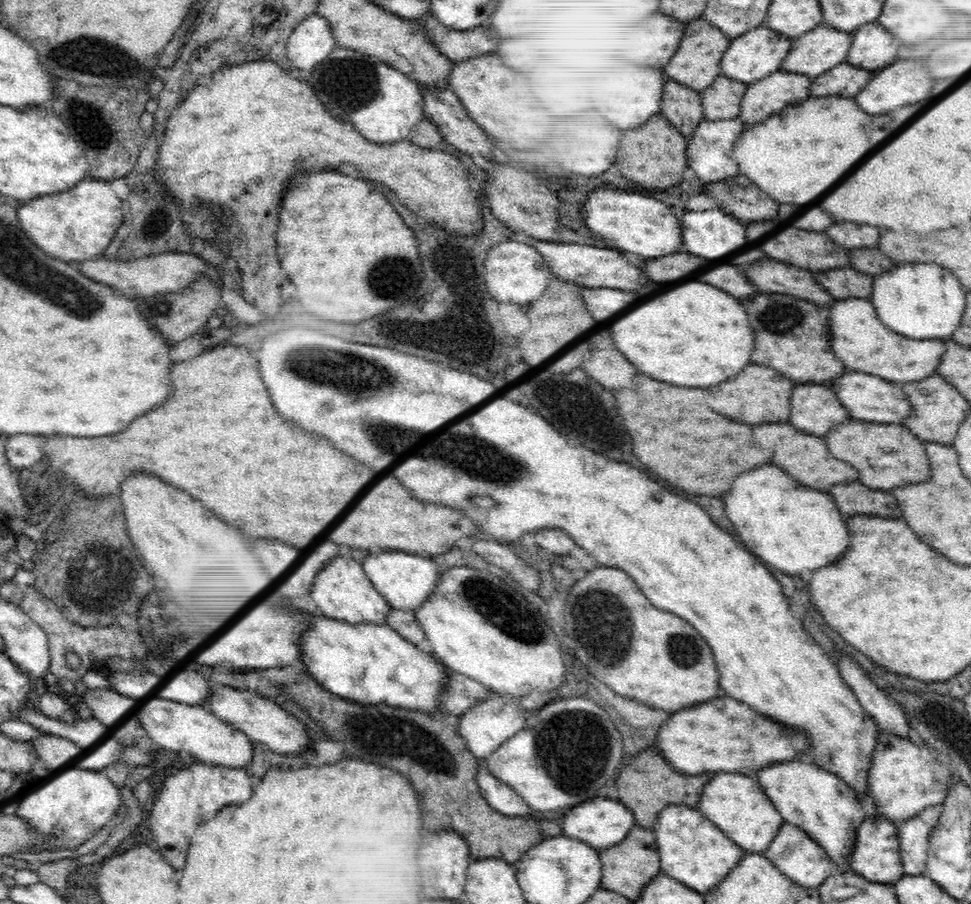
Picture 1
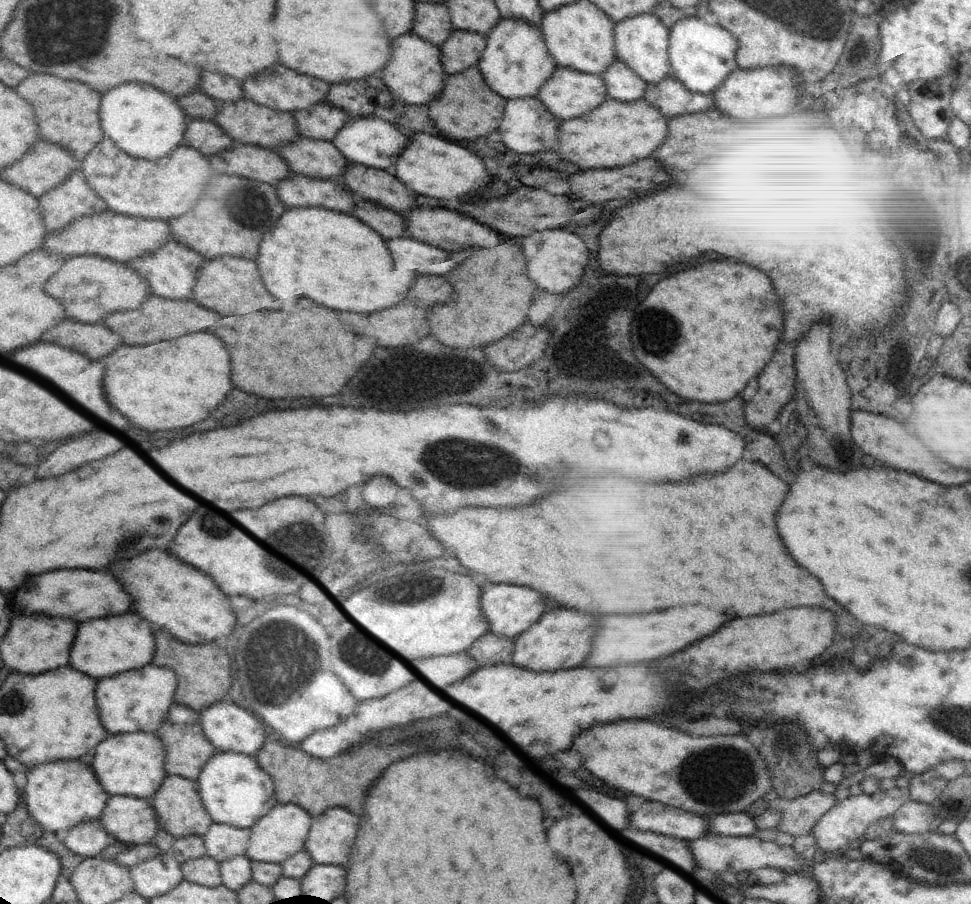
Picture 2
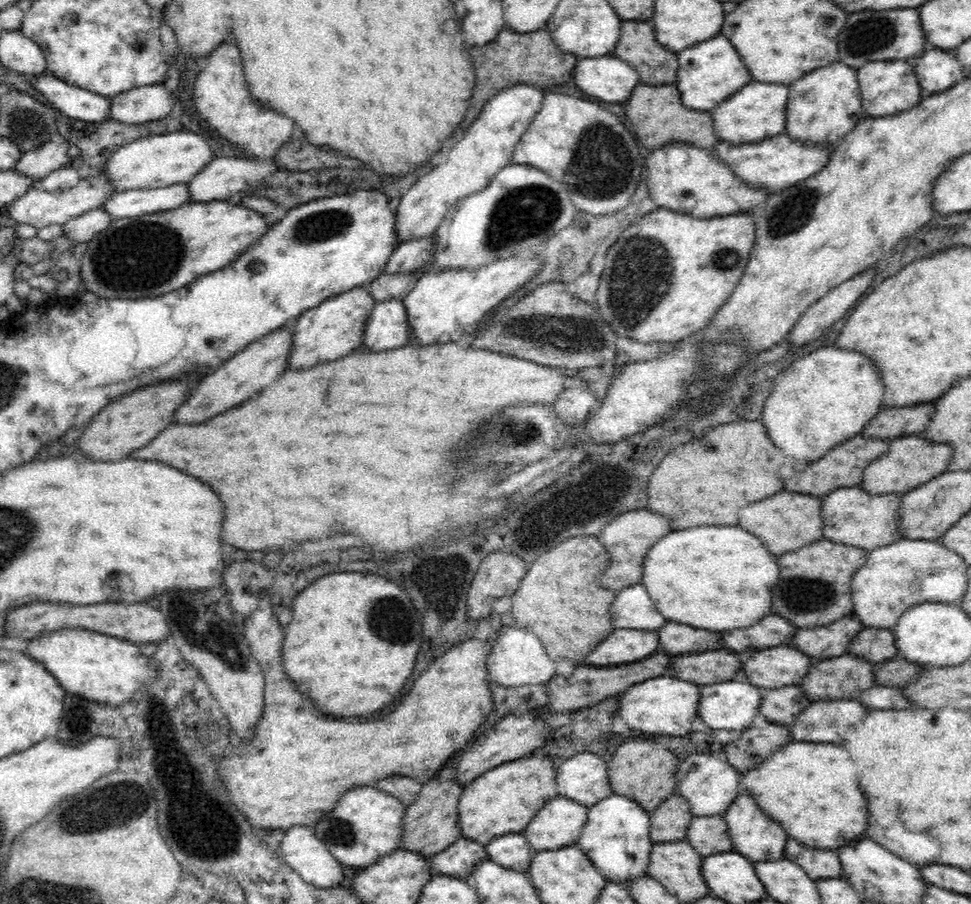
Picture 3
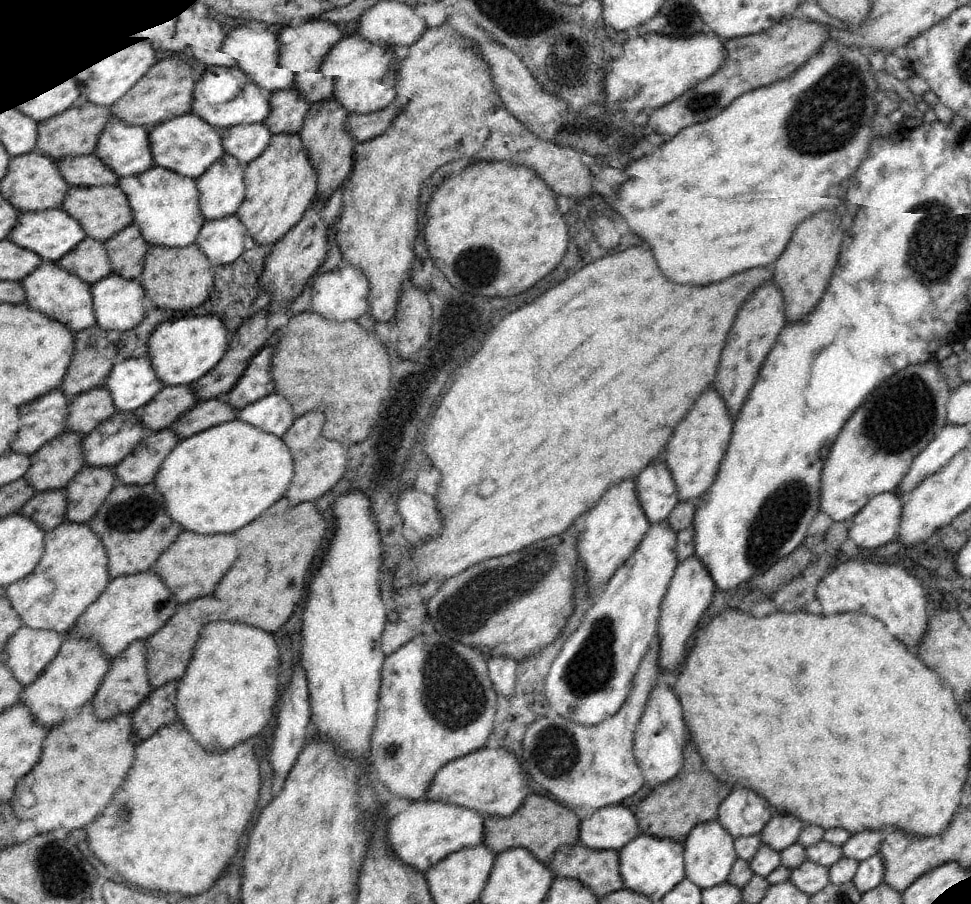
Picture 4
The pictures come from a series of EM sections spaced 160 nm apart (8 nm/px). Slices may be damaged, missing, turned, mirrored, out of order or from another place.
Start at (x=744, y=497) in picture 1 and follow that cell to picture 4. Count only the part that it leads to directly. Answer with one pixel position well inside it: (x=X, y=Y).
(x=226, y=697)

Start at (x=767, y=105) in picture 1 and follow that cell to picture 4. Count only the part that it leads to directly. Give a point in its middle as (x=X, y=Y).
(x=51, y=289)

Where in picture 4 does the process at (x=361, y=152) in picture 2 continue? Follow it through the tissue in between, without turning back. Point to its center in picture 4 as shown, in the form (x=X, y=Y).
(x=133, y=382)

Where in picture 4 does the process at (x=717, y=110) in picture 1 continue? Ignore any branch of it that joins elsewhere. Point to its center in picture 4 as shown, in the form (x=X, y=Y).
(x=90, y=261)

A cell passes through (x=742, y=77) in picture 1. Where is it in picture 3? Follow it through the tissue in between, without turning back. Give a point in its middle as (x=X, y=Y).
(x=729, y=875)

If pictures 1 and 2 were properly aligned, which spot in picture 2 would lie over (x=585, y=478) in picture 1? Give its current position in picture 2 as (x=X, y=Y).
(x=377, y=438)

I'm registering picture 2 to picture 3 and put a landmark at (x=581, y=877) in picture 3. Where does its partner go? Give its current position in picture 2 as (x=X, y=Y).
(x=556, y=29)

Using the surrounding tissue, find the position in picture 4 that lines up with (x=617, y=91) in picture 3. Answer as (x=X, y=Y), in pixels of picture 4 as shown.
(x=581, y=828)

